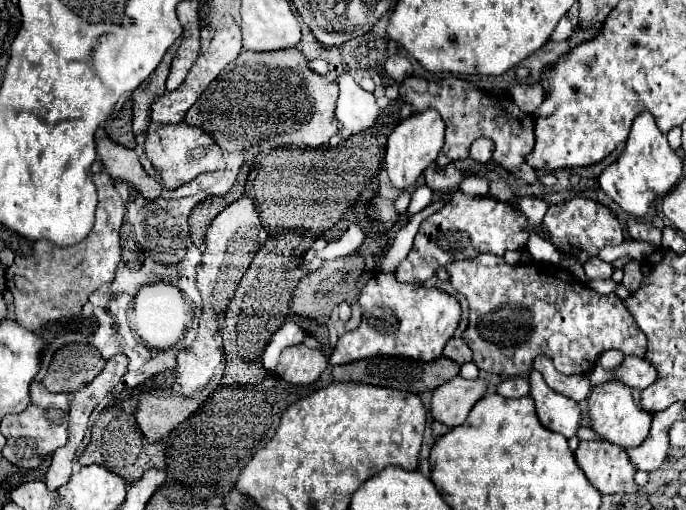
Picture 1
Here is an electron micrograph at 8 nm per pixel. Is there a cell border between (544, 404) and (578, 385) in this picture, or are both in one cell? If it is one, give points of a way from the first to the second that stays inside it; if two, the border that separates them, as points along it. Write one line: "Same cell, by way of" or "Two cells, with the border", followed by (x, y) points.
Two cells, with the border (534, 369), (543, 375), (545, 382), (555, 392), (560, 392), (563, 396), (568, 396), (578, 403)

